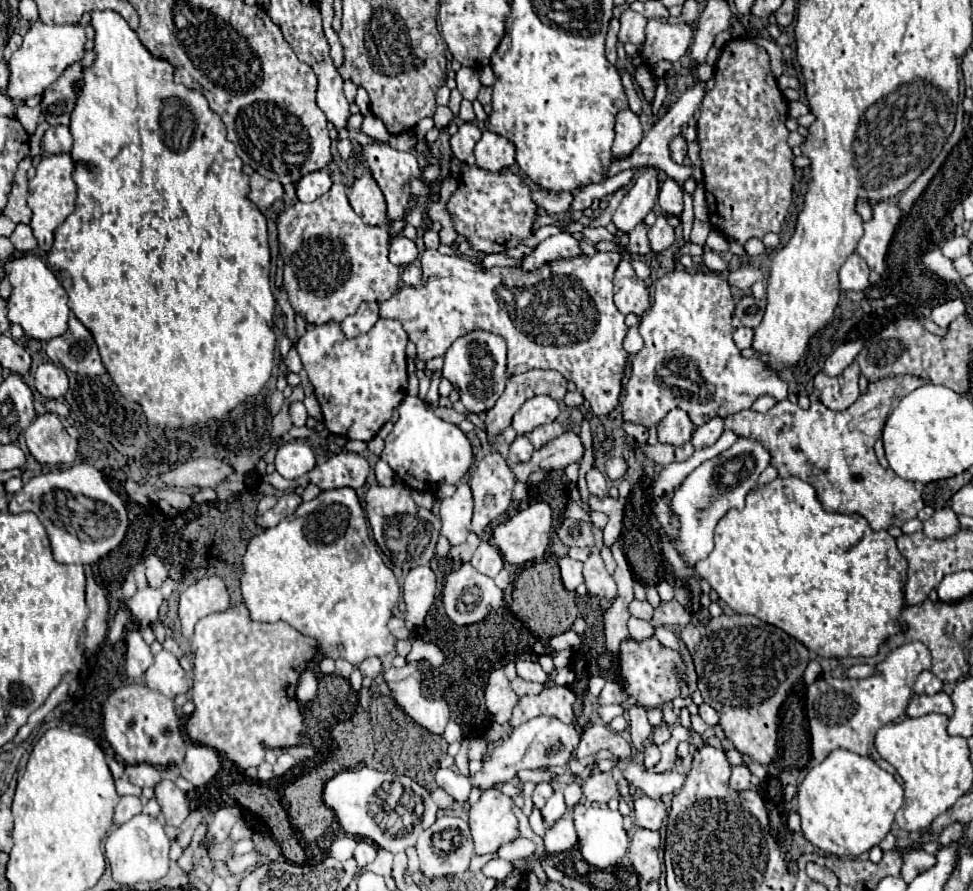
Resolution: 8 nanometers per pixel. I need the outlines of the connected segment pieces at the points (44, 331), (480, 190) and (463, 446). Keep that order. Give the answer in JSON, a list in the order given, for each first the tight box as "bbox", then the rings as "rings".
[{"bbox":[4,255,68,339],"rings":[[[22,255],[4,263],[8,281],[12,283],[12,295],[8,299],[8,319],[10,323],[22,325],[24,333],[32,339],[52,339],[60,337],[68,329],[68,295],[56,275],[46,267],[36,255]]]},{"bbox":[446,165,538,255],"rings":[[[478,165],[460,173],[458,189],[446,203],[454,231],[462,235],[474,251],[486,255],[506,253],[506,249],[516,247],[524,239],[532,237],[536,209],[538,205],[532,199],[532,187],[526,183],[524,175],[512,173],[510,169],[490,173]]]},{"bbox":[380,395,472,491],"rings":[[[412,395],[404,397],[398,411],[400,419],[394,423],[394,429],[386,437],[380,459],[386,461],[390,469],[410,489],[416,491],[436,491],[438,485],[458,483],[472,465],[472,445],[460,427],[436,417],[430,409],[424,407],[422,399]]]}]

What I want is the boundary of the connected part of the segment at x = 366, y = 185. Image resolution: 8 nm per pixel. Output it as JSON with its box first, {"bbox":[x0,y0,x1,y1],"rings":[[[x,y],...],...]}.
{"bbox":[348,175,388,227],"rings":[[[364,175],[354,181],[354,185],[348,191],[348,199],[352,209],[362,217],[366,225],[378,225],[378,227],[388,225],[384,195],[378,183],[370,175]]]}

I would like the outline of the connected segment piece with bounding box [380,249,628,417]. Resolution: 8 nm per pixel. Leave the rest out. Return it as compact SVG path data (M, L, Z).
M426 249L422 255L422 285L398 289L394 297L380 303L380 317L402 323L408 339L418 349L418 359L424 363L444 355L458 337L470 331L488 331L500 335L508 347L506 371L510 375L526 373L532 369L554 369L564 379L574 381L576 389L590 403L590 411L602 417L618 405L624 367L628 361L628 353L622 347L628 327L624 325L624 315L612 301L612 277L620 259L620 253L596 253L592 257L578 255L572 259L556 259L552 263L546 263L542 269L568 269L570 273L566 277L540 275L534 279L534 271L526 273L516 267L480 269L476 263L470 263L464 257L442 255L436 249Z

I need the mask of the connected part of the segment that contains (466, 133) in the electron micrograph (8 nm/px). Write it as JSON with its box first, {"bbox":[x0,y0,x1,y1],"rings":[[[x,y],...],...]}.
{"bbox":[450,123,482,165],"rings":[[[462,123],[458,133],[454,133],[450,137],[450,147],[452,147],[454,157],[466,165],[474,165],[476,161],[474,161],[472,149],[474,149],[476,141],[480,139],[480,135],[482,135],[482,131],[474,123]]]}

